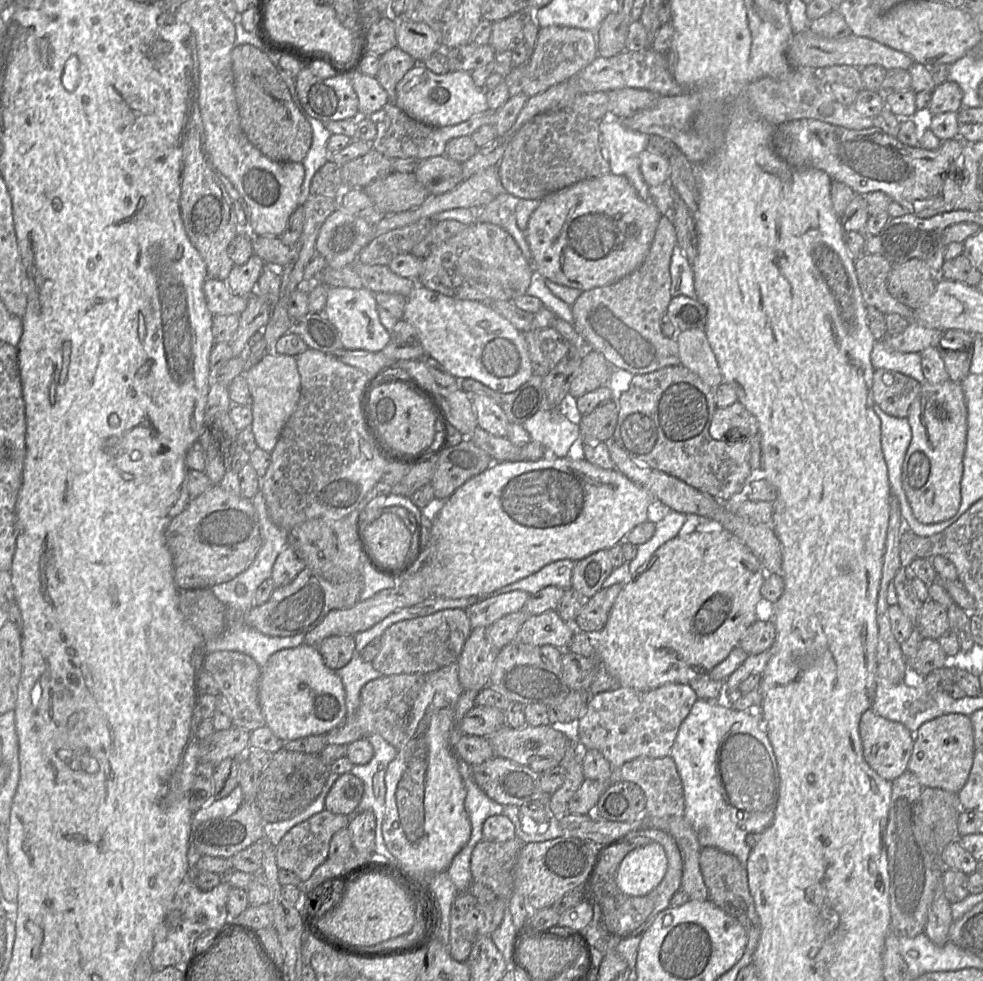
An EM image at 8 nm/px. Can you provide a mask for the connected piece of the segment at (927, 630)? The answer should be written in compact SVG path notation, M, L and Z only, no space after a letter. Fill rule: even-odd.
M933 600L924 602L915 629L922 638L938 640L944 633L950 631L947 609Z

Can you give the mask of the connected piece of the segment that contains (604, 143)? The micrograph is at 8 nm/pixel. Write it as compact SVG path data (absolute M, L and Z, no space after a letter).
M607 116L599 121L600 143L610 173L627 177L638 195L649 199L649 186L640 170L640 154L648 146L650 135L626 127L622 118Z

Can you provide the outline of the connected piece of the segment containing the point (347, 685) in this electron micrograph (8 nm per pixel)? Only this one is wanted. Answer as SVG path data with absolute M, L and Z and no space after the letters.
M355 654L347 665L334 671L341 678L345 689L346 717L353 716L358 710L364 685L383 676L371 662L363 660L359 654Z

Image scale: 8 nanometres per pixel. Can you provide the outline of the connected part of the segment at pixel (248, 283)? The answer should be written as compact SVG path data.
M253 254L245 264L234 265L226 279L230 291L237 296L250 296L257 286L264 263Z

